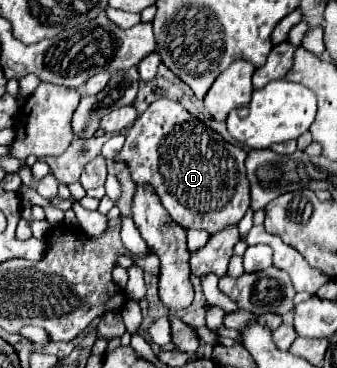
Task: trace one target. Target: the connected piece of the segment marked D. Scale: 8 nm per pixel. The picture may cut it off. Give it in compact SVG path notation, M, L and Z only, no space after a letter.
M161 98L127 130L125 146L113 160L129 168L131 180L137 186L149 184L153 188L173 222L185 230L207 230L213 236L237 224L249 208L245 156L243 148L223 140L179 102Z

